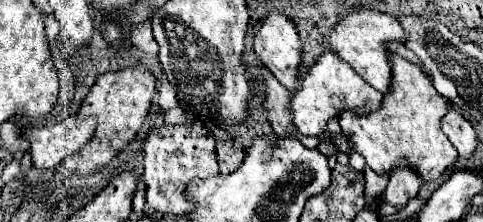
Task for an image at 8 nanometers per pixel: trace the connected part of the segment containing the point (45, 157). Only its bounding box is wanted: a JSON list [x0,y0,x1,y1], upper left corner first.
[23,114,95,170]

